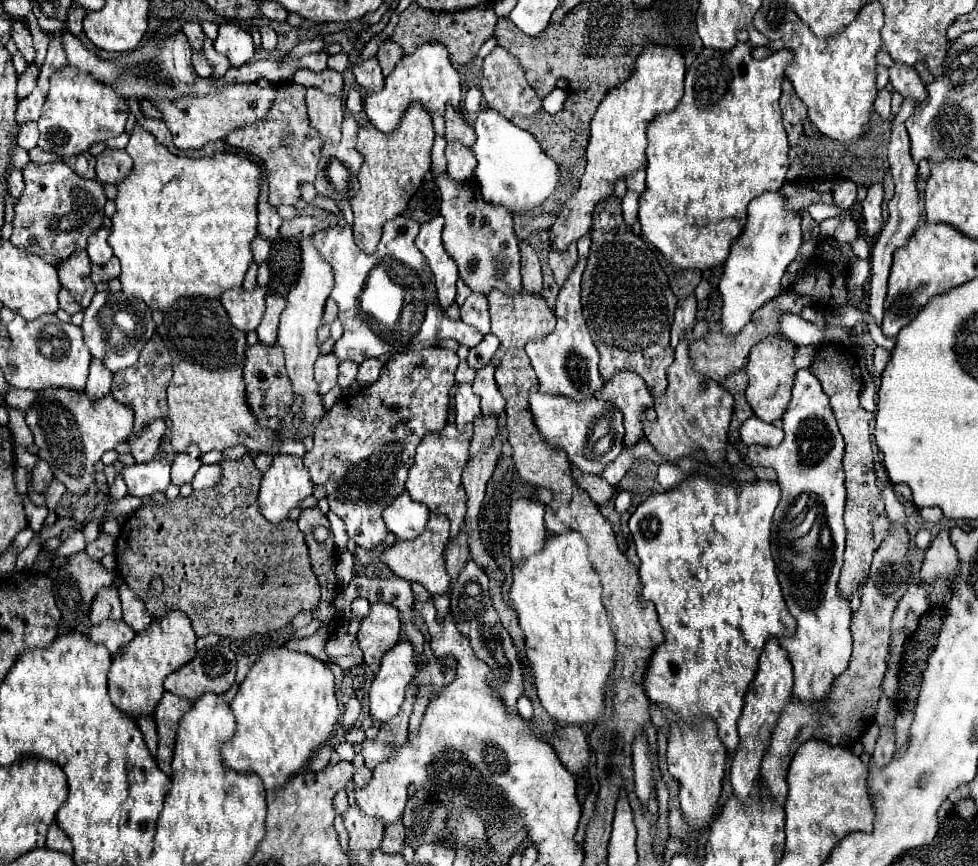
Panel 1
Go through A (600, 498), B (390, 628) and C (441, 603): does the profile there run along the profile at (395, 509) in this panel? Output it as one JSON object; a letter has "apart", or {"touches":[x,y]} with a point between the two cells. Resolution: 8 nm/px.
{"A":"apart","B":"apart","C":"apart"}

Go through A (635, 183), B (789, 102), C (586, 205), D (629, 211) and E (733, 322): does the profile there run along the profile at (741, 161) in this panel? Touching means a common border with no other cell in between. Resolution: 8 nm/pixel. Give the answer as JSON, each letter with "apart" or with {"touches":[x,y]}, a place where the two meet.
{"A":{"touches":[644,180]},"B":{"touches":[781,112]},"C":{"touches":[659,114]},"D":{"touches":[638,209]},"E":{"touches":[746,220]}}

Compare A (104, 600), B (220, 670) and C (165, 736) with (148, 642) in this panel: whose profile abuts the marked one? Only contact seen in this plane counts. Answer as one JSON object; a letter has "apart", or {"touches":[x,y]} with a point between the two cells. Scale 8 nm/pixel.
{"A":"apart","B":{"touches":[177,670]},"C":{"touches":[157,702]}}

